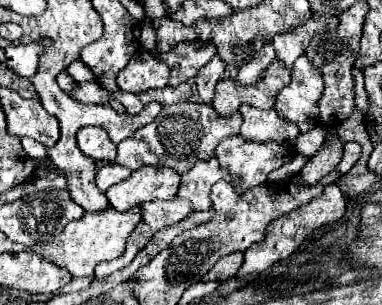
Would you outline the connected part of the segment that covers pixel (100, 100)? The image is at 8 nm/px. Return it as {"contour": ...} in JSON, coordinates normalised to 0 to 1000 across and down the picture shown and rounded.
{"contour":[[[196,269],[191,295],[181,302],[181,315],[202,334],[223,334],[223,341],[285,341],[312,367],[327,367],[327,354],[291,315],[291,302],[280,302],[275,289],[264,289],[254,269]]]}

